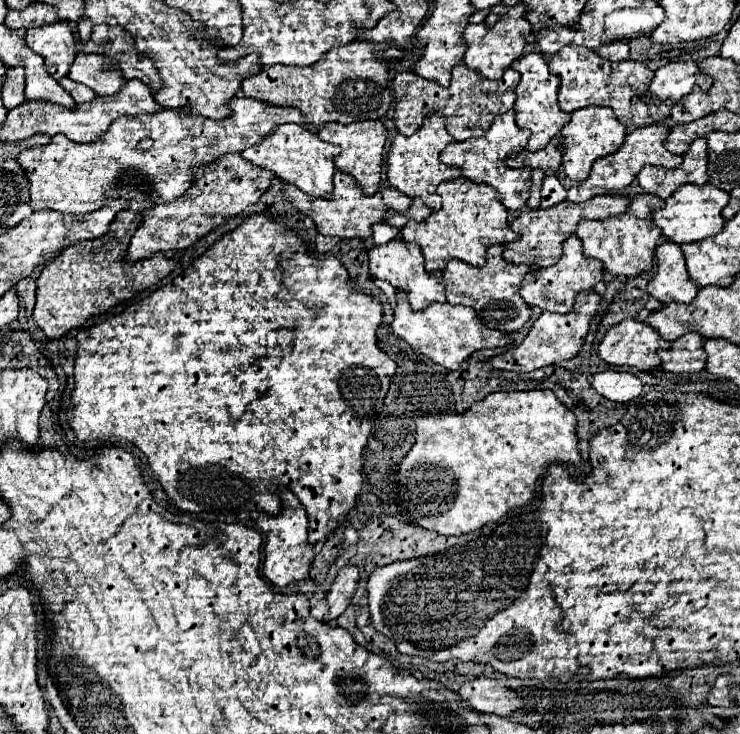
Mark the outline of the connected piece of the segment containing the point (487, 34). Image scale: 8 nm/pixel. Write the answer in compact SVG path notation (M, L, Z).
M525 4L513 6L505 16L501 16L493 28L485 28L485 24L469 24L463 32L463 40L467 44L463 64L475 72L479 72L487 80L499 80L505 68L509 68L521 54L527 44L527 36L531 34L531 24L527 22Z

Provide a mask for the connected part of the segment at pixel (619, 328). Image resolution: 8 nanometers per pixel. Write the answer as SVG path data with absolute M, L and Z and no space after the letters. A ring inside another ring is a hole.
M623 320L607 330L599 344L599 358L613 366L655 370L659 366L659 348L669 348L669 342L651 326L637 320Z

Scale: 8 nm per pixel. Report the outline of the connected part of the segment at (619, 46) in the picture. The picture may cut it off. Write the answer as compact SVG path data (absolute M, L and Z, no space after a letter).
M615 40L615 42L599 46L597 54L607 58L607 60L627 60L629 58L629 46L625 40Z

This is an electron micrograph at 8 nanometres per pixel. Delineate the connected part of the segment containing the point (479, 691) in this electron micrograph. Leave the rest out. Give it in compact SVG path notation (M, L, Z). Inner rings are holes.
M475 678L455 690L473 710L497 716L509 716L513 710L521 708L523 702L515 690L503 686L495 678Z

